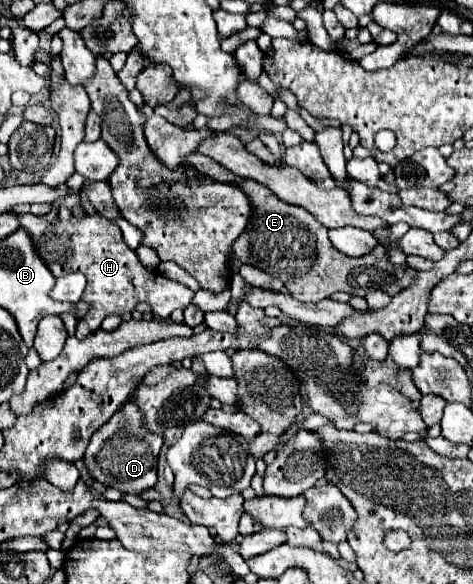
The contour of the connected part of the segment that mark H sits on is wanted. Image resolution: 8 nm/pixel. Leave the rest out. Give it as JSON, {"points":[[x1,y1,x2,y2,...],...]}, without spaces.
{"points":[[20,214,20,226,30,232,40,258,56,278,70,272,82,272,86,276,88,284,82,300,86,300,90,308,76,324,76,338,86,338,90,332,98,330,108,314,122,316,124,312,132,312,140,302,148,302,156,316,168,318,174,310,188,308,194,298,194,292,184,284,158,272,148,272,148,268,140,264,136,252,126,246,120,228,100,214,70,218,68,222,58,220,56,224,48,224,42,216]]}

